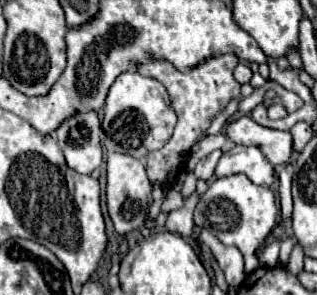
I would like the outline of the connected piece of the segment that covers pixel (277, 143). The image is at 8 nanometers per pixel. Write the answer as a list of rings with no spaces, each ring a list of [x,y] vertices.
[[[241,116],[225,124],[225,136],[243,146],[257,146],[265,158],[277,166],[291,160],[291,134],[259,126],[251,116]]]

